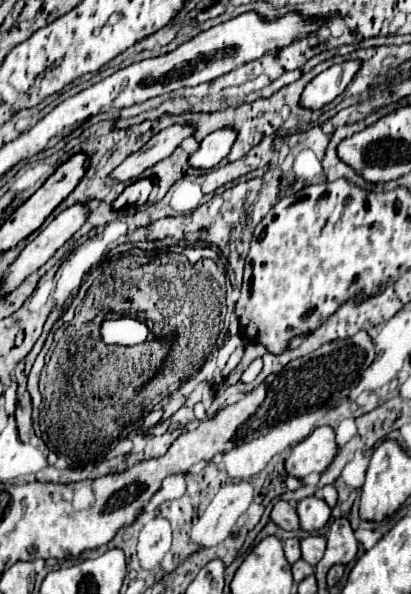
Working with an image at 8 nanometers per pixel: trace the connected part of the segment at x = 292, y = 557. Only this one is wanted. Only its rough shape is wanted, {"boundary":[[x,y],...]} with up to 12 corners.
{"boundary":[[284,541],[284,553],[288,563],[300,559],[300,541]]}

